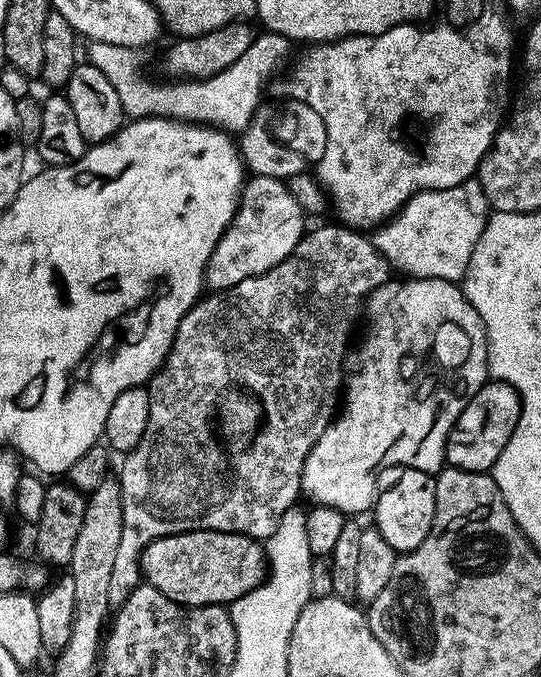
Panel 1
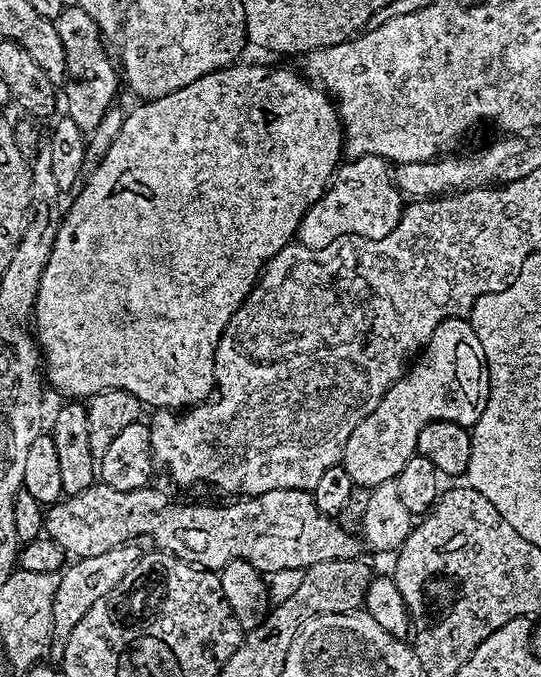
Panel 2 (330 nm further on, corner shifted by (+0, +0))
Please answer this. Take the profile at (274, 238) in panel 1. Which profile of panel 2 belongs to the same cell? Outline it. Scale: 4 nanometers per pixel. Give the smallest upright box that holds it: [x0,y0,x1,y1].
[298,156,406,250]

